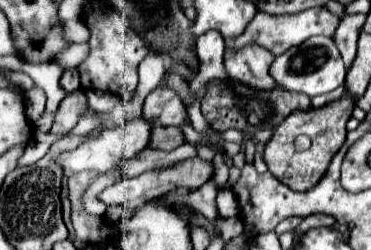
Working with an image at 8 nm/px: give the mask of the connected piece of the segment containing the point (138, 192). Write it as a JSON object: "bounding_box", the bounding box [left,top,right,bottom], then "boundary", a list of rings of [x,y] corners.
{"bounding_box":[100,157,212,209],"boundary":[[[194,157],[194,159],[188,159],[180,165],[174,165],[174,167],[166,167],[166,169],[156,169],[156,171],[146,171],[142,173],[140,177],[136,179],[124,179],[122,183],[116,183],[108,189],[104,189],[100,193],[100,201],[106,203],[108,207],[112,205],[122,205],[122,207],[128,207],[128,209],[138,209],[142,203],[158,197],[158,195],[166,195],[178,187],[184,187],[184,189],[198,189],[202,183],[206,183],[212,175],[212,163],[208,161],[202,161],[200,157]]]}

